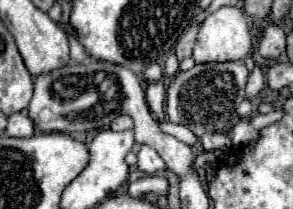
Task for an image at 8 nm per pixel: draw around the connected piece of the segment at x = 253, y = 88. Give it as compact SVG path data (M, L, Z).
M255 65L253 71L249 73L249 79L247 79L247 99L253 99L261 91L263 83L265 83L265 77L261 73L261 67Z

